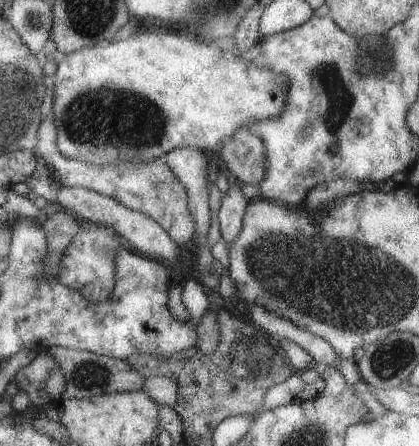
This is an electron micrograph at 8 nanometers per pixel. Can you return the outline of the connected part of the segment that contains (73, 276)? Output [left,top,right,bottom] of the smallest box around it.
[58,220,126,302]

